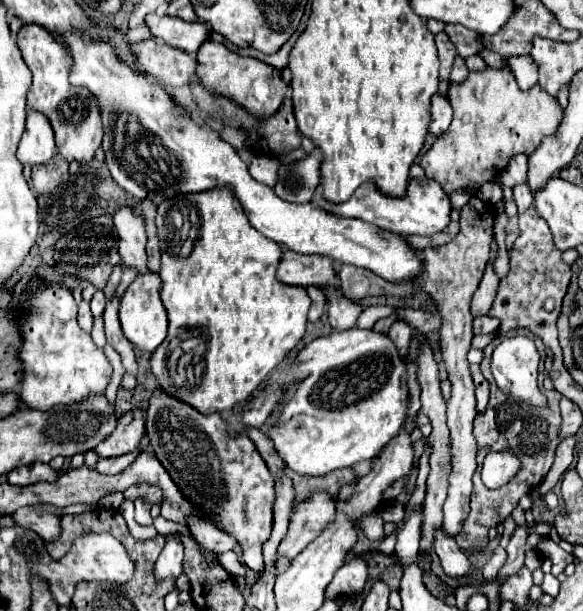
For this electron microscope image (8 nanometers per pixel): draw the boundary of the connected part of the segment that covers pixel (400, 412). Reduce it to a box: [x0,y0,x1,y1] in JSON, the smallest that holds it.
[228,327,410,475]

